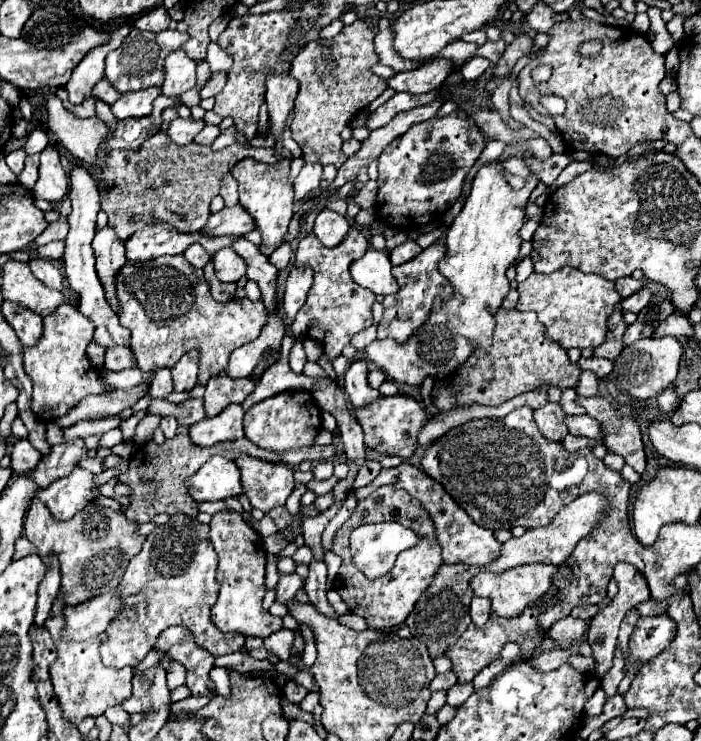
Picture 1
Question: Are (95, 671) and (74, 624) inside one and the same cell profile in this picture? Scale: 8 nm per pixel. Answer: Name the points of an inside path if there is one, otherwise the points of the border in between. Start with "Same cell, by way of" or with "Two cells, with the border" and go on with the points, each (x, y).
Two cells, with the border (66, 606), (66, 608), (63, 610), (64, 628), (62, 629), (62, 635), (65, 640), (73, 642), (84, 642), (90, 640), (91, 638), (103, 635)

